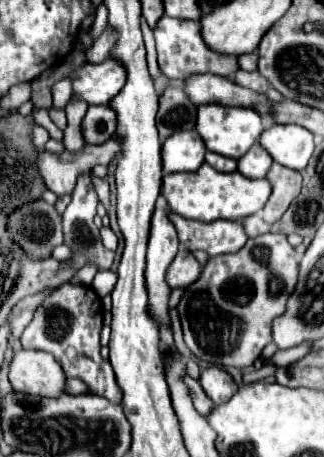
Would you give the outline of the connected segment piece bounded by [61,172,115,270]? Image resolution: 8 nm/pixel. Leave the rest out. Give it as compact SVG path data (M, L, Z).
M83 172L79 174L77 178L77 186L75 186L75 192L71 196L71 204L67 206L67 210L63 212L63 234L65 234L65 244L75 244L73 248L73 256L69 260L63 260L61 262L61 268L71 268L71 270L81 270L87 262L97 266L97 270L109 270L113 260L115 260L115 252L113 250L107 250L101 242L101 236L99 236L99 228L93 224L93 218L95 218L95 206L97 206L97 192L93 188L93 182L91 182L91 174L89 172Z

